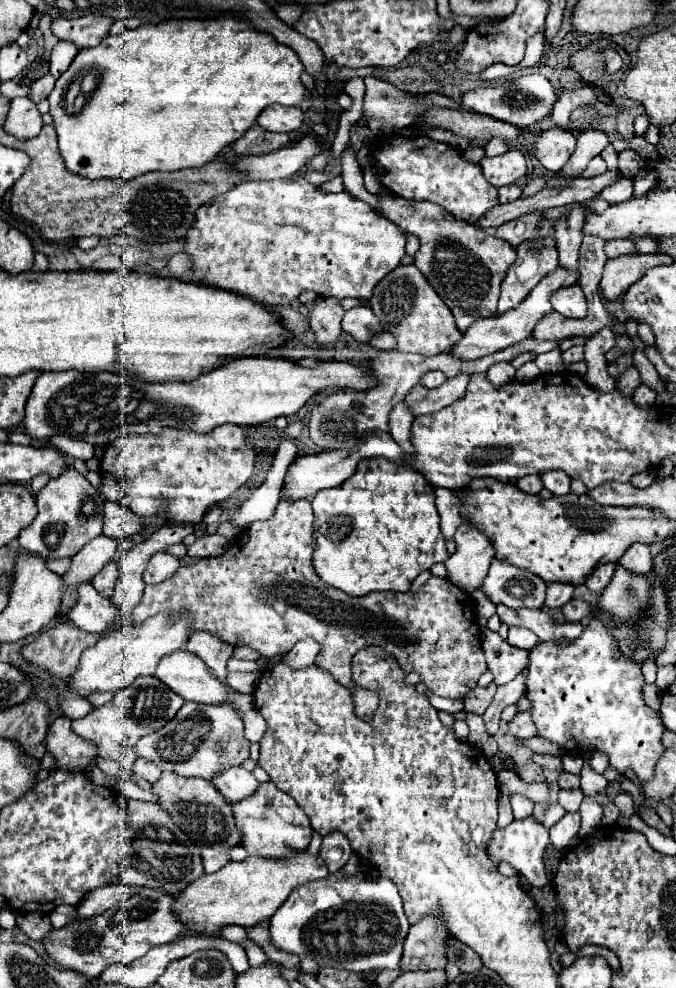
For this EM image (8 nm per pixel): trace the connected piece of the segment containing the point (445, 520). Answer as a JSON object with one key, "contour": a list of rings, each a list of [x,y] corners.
{"contour":[[[437,488],[435,496],[437,496],[435,504],[437,504],[439,516],[441,516],[441,534],[445,540],[449,540],[449,538],[453,538],[457,526],[463,522],[459,516],[459,510],[457,510],[455,494],[447,488]]]}

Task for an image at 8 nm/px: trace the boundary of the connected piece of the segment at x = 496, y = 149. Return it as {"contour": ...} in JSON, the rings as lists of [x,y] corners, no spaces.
{"contour":[[[494,138],[484,146],[485,156],[493,157],[508,151],[508,144],[501,138]]]}

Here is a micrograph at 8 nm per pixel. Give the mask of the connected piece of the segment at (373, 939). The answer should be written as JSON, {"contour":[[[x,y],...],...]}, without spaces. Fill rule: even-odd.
{"contour":[[[329,874],[323,880],[315,880],[303,886],[297,886],[295,892],[279,906],[279,910],[269,920],[269,936],[271,944],[287,954],[309,956],[319,966],[343,968],[351,972],[369,972],[369,970],[397,970],[403,954],[403,942],[407,938],[409,922],[403,912],[401,896],[395,884],[387,878],[369,880],[365,874],[341,876]]]}

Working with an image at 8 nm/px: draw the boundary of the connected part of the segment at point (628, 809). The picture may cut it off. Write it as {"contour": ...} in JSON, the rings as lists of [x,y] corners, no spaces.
{"contour":[[[621,793],[614,799],[615,805],[623,811],[623,817],[630,818],[635,813],[635,804],[627,793]]]}

